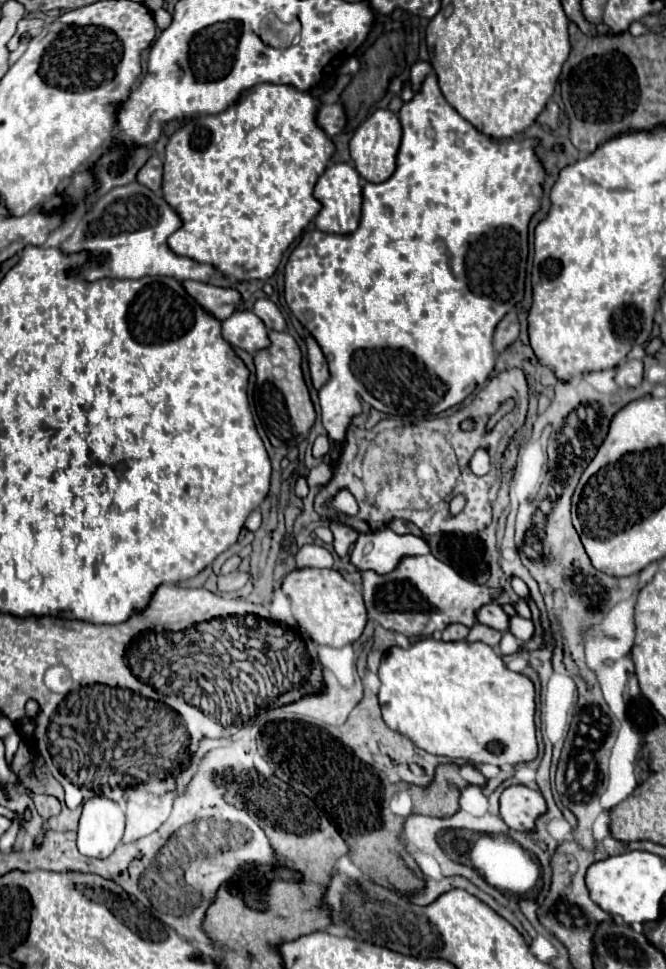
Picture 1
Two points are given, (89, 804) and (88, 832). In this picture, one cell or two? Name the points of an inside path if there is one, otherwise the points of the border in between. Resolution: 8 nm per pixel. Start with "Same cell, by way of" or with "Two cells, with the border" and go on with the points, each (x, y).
Same cell, by way of (90, 818)

